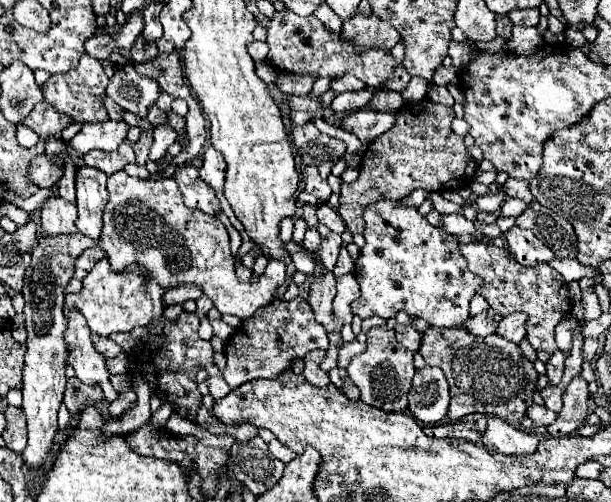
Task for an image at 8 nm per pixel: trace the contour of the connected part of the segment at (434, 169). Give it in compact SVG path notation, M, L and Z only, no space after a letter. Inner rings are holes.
M424 96L414 104L404 104L394 118L394 126L378 136L364 152L358 180L352 184L340 184L338 214L346 222L350 234L364 232L364 206L372 204L374 200L402 200L416 188L430 192L458 190L476 178L476 160L464 146L464 138L456 136L450 128L450 122L454 120L452 108L436 104Z

